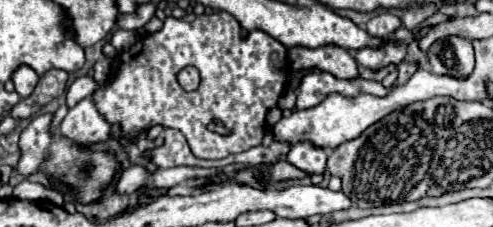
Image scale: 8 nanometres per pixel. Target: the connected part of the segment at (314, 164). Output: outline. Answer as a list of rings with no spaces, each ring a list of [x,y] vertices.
[[[296,144],[294,148],[290,148],[286,160],[308,174],[324,174],[328,154],[326,150],[314,148],[312,144]]]

